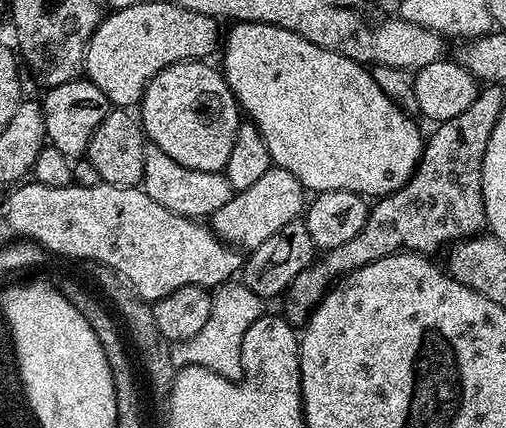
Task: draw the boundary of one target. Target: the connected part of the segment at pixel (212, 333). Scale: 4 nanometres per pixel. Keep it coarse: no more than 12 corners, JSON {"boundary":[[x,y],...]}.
{"boundary":[[244,281],[212,288],[211,317],[172,348],[178,368],[242,378],[263,301]]}

